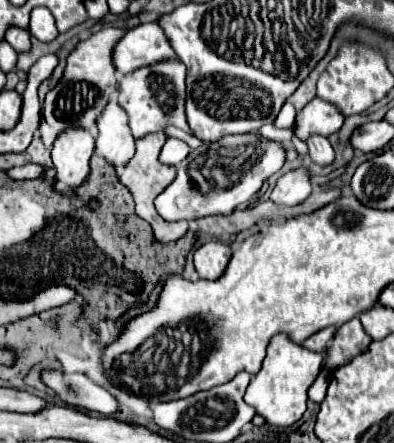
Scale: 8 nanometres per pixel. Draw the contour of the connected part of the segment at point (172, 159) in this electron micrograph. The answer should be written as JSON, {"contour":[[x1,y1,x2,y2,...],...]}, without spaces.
{"contour":[[168,137,158,159,166,165,178,165,188,153,190,153,190,147,184,141,180,141,176,137]]}

